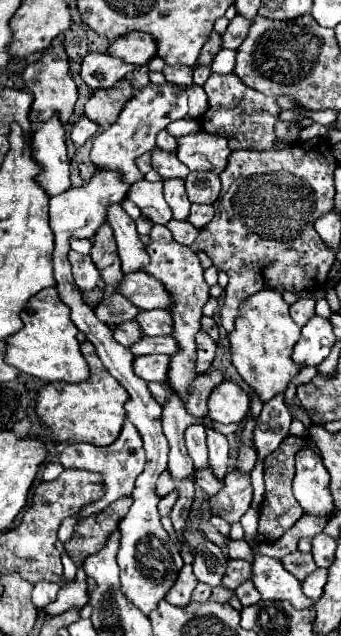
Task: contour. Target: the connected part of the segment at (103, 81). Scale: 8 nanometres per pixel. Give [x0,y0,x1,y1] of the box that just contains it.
[81,53,135,89]

